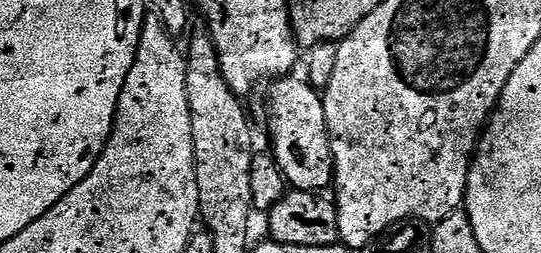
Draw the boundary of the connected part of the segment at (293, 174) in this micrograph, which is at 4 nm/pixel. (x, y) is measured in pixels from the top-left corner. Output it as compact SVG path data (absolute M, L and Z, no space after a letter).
M289 75L279 78L272 89L272 146L270 152L276 159L276 165L284 175L285 182L292 189L310 189L324 191L333 184L334 166L332 163L333 140L328 135L324 99L318 90L303 76Z

